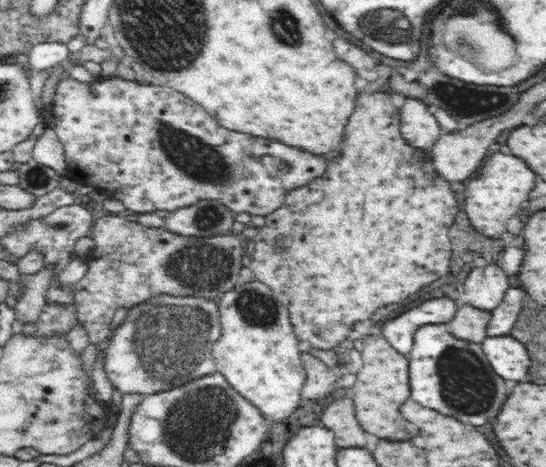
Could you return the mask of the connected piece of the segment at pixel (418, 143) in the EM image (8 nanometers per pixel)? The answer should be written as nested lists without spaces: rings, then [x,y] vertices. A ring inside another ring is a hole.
[[[406,99],[400,111],[400,133],[406,139],[410,147],[418,147],[422,151],[430,151],[431,147],[438,141],[444,133],[437,119],[429,112],[429,106],[420,103],[418,99]]]

